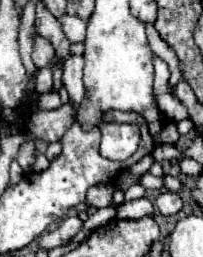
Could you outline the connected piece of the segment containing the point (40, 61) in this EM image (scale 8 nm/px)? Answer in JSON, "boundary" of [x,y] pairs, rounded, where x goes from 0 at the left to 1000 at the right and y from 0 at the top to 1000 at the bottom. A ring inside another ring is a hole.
{"boundary":[[[177,140],[177,148],[167,148],[167,202],[158,202],[158,233],[167,233],[177,265],[217,265],[217,257],[246,241],[256,218],[266,218],[256,171],[246,171],[227,148]]]}

